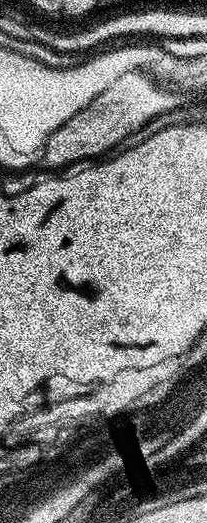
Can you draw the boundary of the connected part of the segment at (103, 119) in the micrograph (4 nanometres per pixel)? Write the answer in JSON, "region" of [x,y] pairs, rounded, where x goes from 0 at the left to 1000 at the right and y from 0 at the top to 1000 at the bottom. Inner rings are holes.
{"region":[[[696,136],[589,147],[565,163],[517,166],[498,182],[401,205],[401,212],[343,220],[343,228],[324,228],[304,243],[285,243],[237,260],[208,287],[208,315],[222,315],[237,327],[295,327],[377,312],[430,312],[541,294],[623,270],[628,258],[691,250],[734,229],[763,228],[768,220],[807,220],[879,207],[884,195],[831,182],[855,184]]]}

